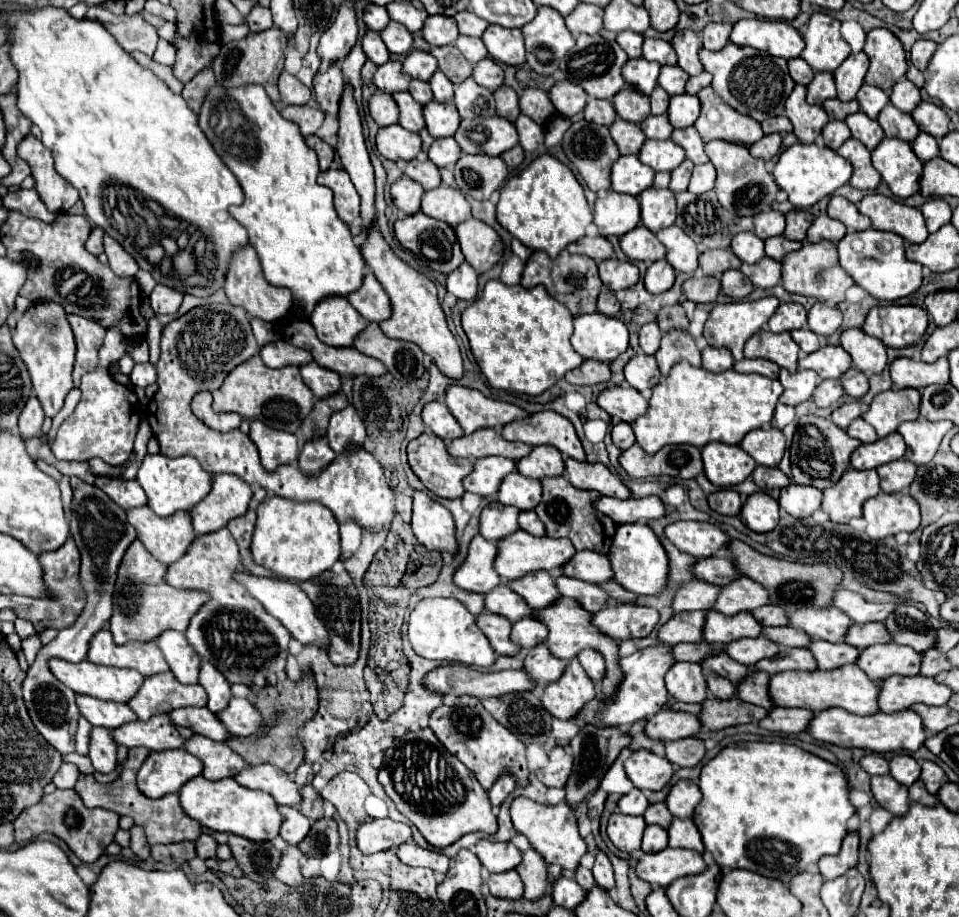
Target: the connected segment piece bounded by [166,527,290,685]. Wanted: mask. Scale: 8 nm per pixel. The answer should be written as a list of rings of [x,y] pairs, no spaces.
[[[222,527],[222,531],[198,535],[194,543],[190,543],[190,551],[186,551],[186,555],[182,555],[182,559],[176,563],[168,565],[166,583],[210,593],[210,601],[200,607],[194,619],[190,619],[186,639],[196,653],[204,661],[214,663],[230,683],[254,685],[256,673],[264,677],[270,673],[280,677],[284,673],[290,633],[278,619],[266,613],[260,601],[250,597],[246,589],[232,579],[234,569],[240,567],[242,563],[238,557],[238,545],[234,543],[228,527]]]

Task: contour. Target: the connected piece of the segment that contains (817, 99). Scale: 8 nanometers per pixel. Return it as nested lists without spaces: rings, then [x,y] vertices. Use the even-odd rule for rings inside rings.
[[[816,73],[808,85],[808,103],[822,105],[826,99],[836,97],[836,83],[832,73]]]

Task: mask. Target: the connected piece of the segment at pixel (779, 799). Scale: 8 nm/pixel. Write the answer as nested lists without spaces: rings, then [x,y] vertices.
[[[742,741],[726,745],[702,767],[698,785],[704,797],[694,811],[694,821],[716,863],[730,869],[748,869],[786,885],[794,875],[806,871],[810,863],[840,851],[842,839],[848,835],[848,819],[856,813],[850,803],[846,773],[838,765],[786,743]]]

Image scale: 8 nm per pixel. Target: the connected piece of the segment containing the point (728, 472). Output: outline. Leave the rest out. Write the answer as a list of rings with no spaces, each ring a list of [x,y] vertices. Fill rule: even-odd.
[[[708,443],[702,447],[704,473],[718,487],[734,487],[752,475],[756,461],[740,445]]]

